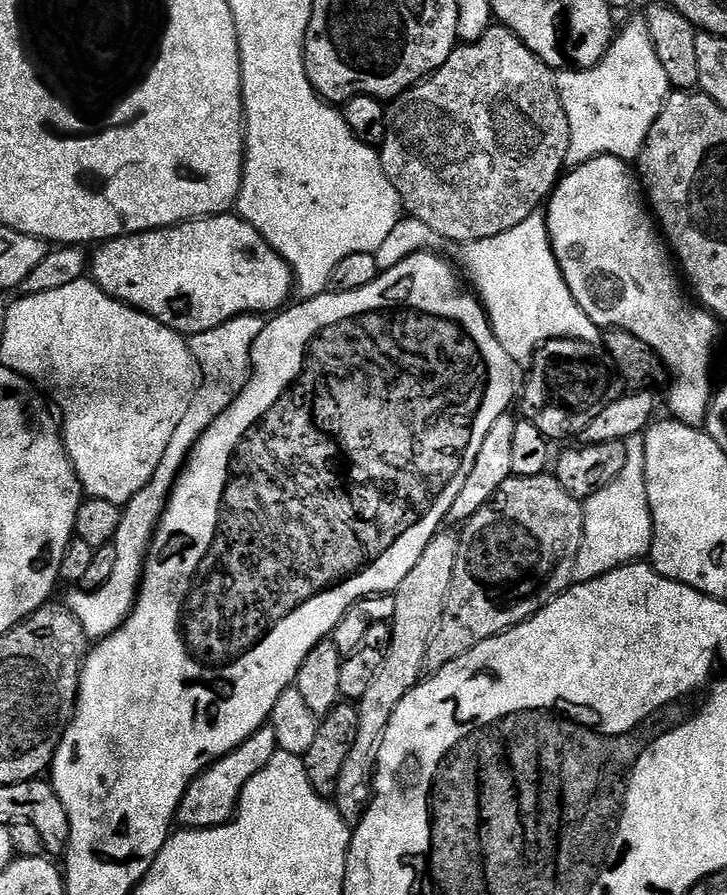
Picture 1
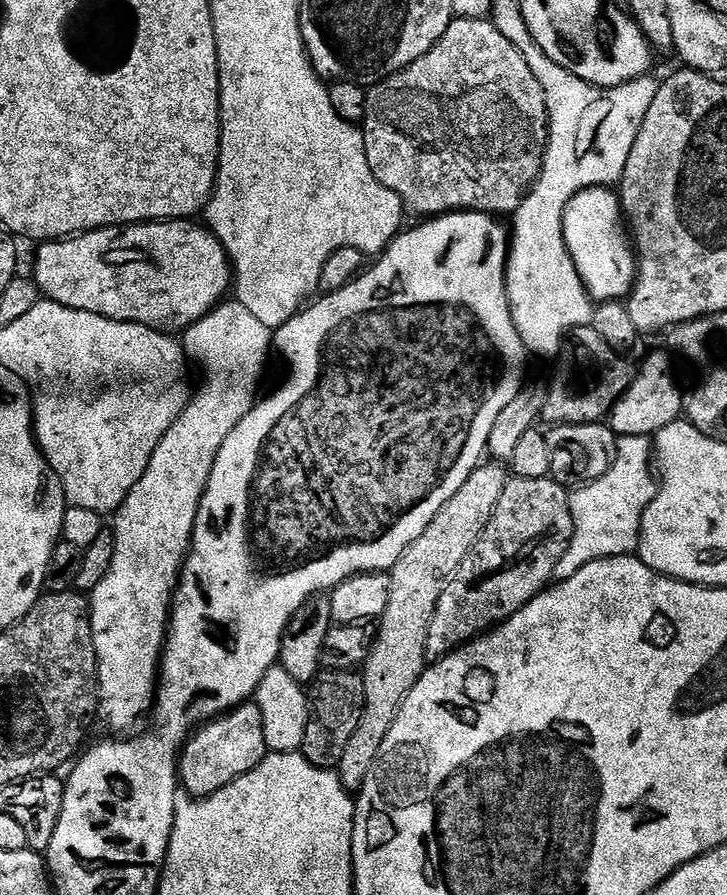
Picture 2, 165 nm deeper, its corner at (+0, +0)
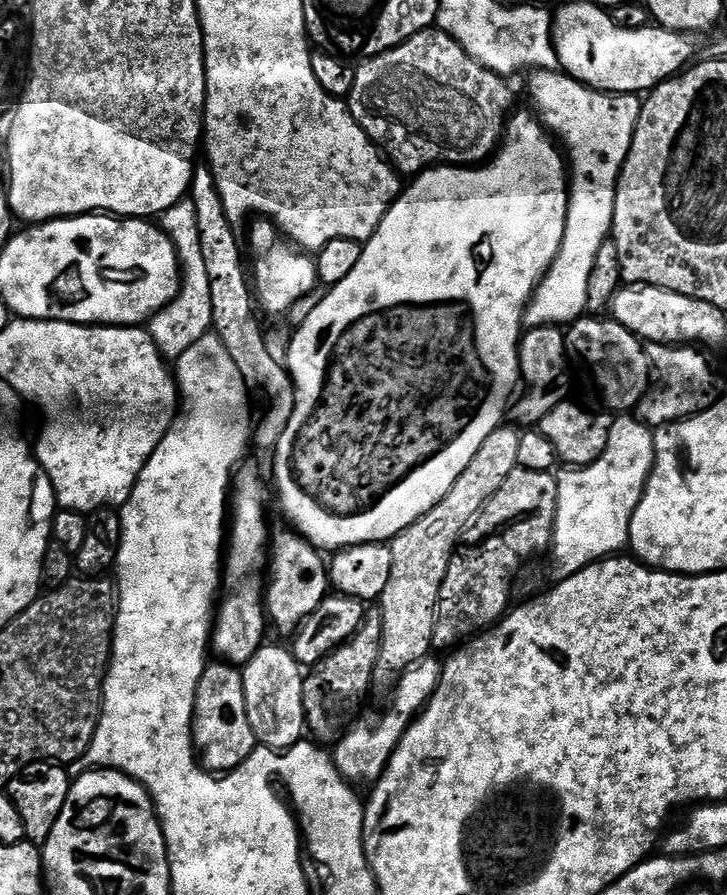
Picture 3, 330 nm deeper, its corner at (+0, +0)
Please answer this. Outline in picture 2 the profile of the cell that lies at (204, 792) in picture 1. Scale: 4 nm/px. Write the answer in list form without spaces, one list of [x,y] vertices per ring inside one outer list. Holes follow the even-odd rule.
[[[255,702],[239,704],[232,711],[225,712],[223,716],[217,716],[215,720],[203,725],[184,745],[178,756],[179,787],[194,799],[204,800],[207,796],[218,794],[218,790],[230,786],[230,782],[242,778],[242,774],[254,770],[254,766],[261,764],[268,753],[266,730],[262,724],[262,710]]]

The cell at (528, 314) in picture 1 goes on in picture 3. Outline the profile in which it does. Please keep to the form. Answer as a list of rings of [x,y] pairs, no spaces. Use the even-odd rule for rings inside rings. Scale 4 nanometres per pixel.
[[[536,70],[531,76],[532,81],[529,82],[528,88],[532,91],[533,102],[536,103],[535,111],[549,133],[559,137],[562,144],[564,139],[563,147],[570,165],[571,180],[564,244],[556,255],[556,261],[536,288],[528,305],[526,320],[534,328],[568,326],[581,319],[586,312],[586,285],[590,283],[590,269],[594,266],[594,258],[598,258],[598,249],[604,240],[609,239],[612,230],[616,183],[628,157],[634,130],[638,126],[642,100],[636,94],[597,92],[595,88],[587,88],[585,84],[560,70]]]

